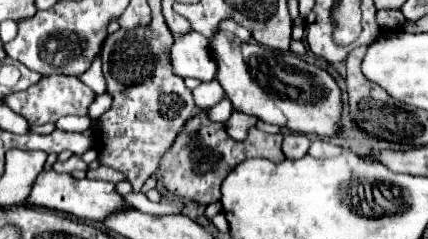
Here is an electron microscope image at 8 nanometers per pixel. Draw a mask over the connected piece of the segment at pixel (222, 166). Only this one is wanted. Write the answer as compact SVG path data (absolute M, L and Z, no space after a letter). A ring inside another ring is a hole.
M200 112L186 122L184 132L178 134L172 150L162 158L160 178L168 190L174 190L176 196L196 200L200 204L210 204L220 200L220 186L232 168L250 158L268 158L272 162L282 162L282 134L264 134L252 128L244 142L236 142L228 136L226 128L220 122L212 122L204 112Z

